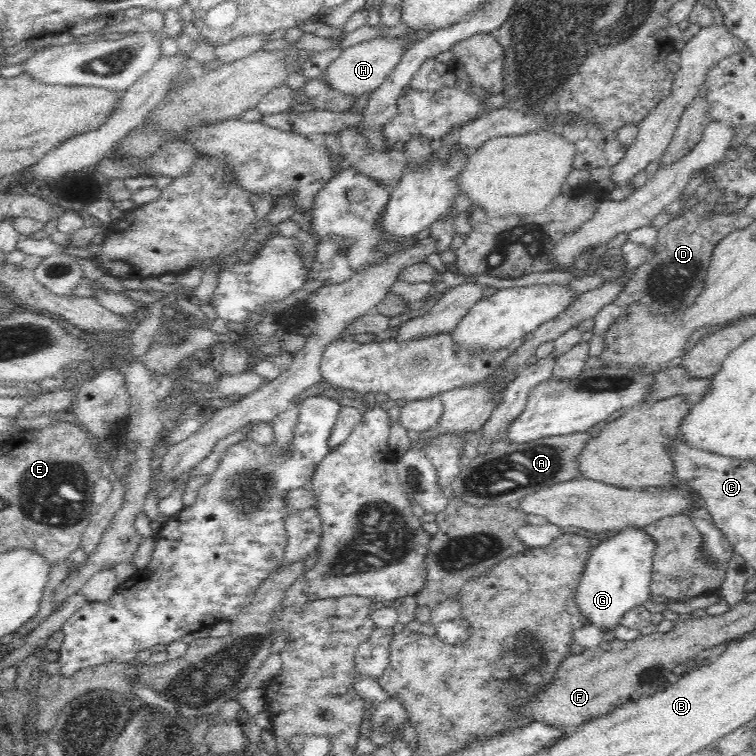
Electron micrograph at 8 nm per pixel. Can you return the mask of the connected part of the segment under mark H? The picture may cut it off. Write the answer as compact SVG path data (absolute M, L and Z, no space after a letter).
M414 29L409 31L403 37L375 37L369 41L358 43L350 48L343 50L342 55L336 58L328 68L323 72L324 78L330 87L344 96L358 98L366 94L371 95L390 77L396 66L401 62L401 57L408 48L406 38L415 38L415 40L424 40L430 32L426 29Z

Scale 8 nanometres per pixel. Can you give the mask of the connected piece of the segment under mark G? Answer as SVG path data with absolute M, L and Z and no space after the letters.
M627 527L616 532L616 536L608 538L606 542L600 542L599 546L593 548L585 566L582 582L576 592L576 605L580 613L588 619L589 624L602 628L604 632L610 628L619 626L626 612L638 607L648 601L651 595L652 570L656 543L644 528Z

